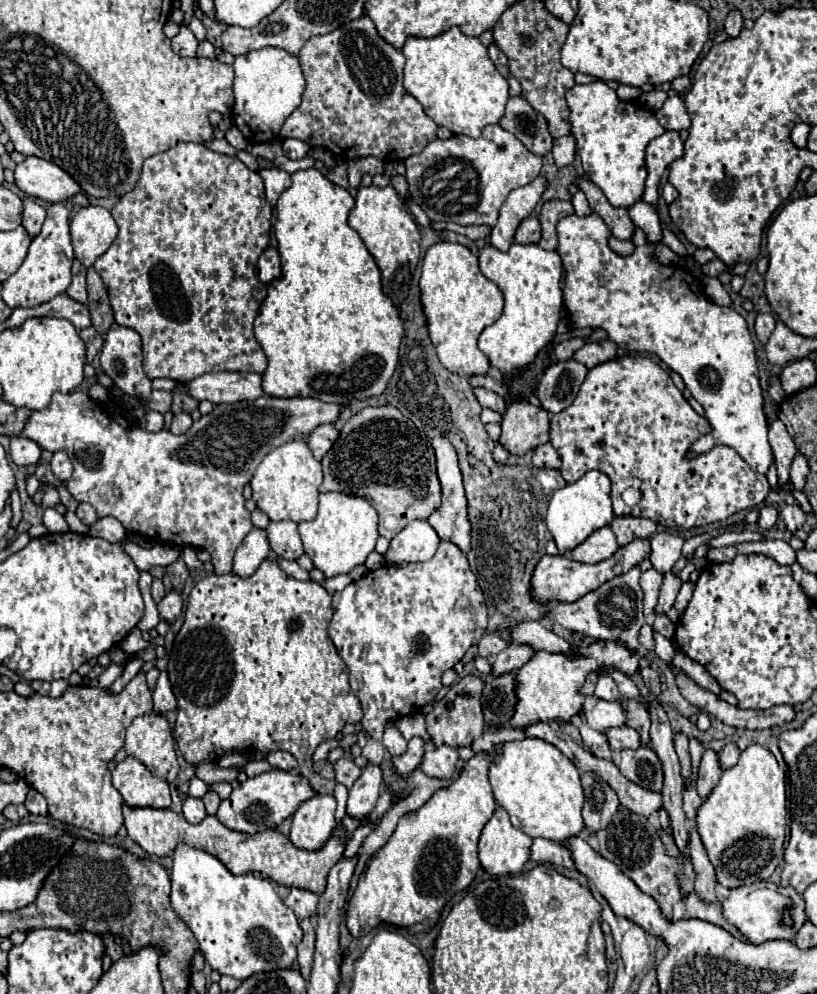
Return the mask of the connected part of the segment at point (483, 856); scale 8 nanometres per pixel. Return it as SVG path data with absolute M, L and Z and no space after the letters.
M497 808L485 824L479 842L479 860L489 874L519 874L531 858L533 840L513 828L509 814Z

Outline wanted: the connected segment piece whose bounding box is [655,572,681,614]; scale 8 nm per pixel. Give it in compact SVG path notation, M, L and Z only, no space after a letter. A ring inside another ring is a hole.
M667 572L667 574L665 574L665 580L663 580L663 586L661 586L659 602L657 602L657 606L655 606L655 614L665 614L665 612L671 610L679 588L681 588L681 580L677 578L677 574Z

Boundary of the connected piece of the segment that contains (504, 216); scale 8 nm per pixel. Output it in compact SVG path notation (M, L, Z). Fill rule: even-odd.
M537 176L529 184L511 190L499 210L499 222L491 230L489 244L493 244L495 248L505 252L513 242L513 234L515 234L519 222L531 214L531 210L541 200L545 190L547 190L547 180L543 176Z

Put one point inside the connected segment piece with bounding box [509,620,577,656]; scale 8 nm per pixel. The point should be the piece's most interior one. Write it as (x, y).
(527, 631)

